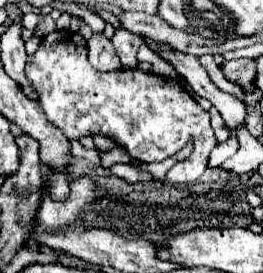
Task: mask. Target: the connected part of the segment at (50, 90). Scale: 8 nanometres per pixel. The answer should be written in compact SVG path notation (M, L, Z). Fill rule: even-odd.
M53 31L41 39L39 49L27 57L27 79L35 85L39 93L39 105L45 111L47 119L59 127L67 139L105 135L141 163L163 161L181 151L193 139L193 153L189 159L185 159L185 167L175 167L179 171L179 183L191 183L199 179L207 169L207 157L217 145L213 129L209 125L209 113L175 79L145 73L141 69L117 69L113 73L101 73L87 61L85 39L73 31Z

